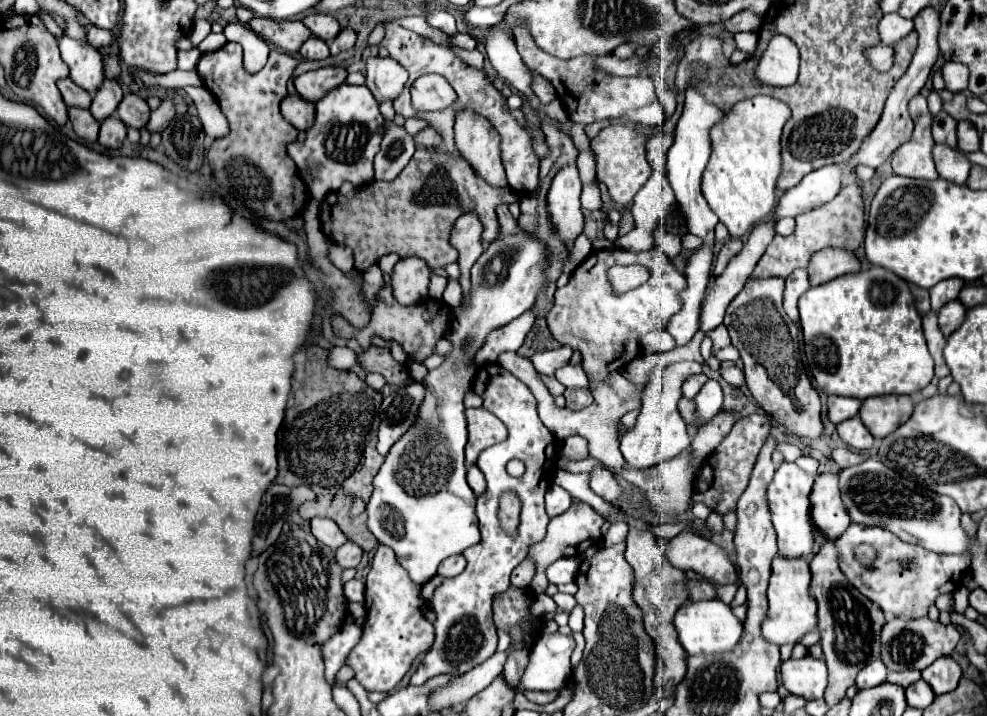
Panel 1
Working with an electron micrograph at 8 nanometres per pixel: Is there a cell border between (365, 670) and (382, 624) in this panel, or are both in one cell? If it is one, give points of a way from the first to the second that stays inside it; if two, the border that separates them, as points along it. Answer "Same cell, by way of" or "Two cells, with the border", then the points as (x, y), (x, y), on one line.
Same cell, by way of (367, 655)

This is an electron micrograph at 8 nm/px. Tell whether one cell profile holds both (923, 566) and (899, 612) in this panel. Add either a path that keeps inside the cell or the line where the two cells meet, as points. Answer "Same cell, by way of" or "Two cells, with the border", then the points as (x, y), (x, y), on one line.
Same cell, by way of (912, 592)

